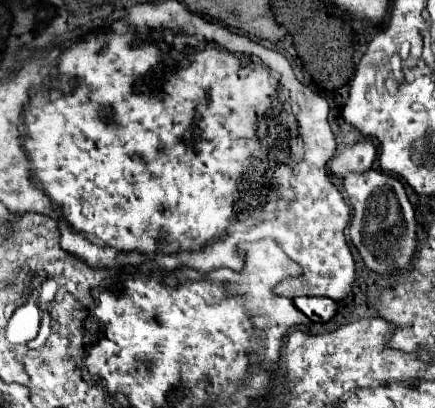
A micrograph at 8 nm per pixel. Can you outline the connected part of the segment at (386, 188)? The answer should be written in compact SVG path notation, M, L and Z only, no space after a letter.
M371 169L367 173L347 175L343 185L353 207L349 235L365 267L381 277L407 271L411 257L417 249L417 221L399 179Z

